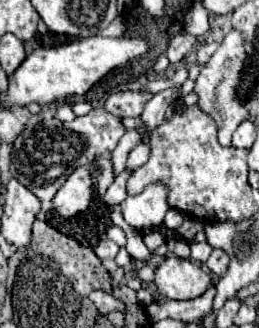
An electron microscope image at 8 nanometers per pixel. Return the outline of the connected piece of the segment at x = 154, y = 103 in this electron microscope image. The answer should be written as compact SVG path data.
M174 85L170 89L164 89L160 93L156 93L144 107L144 113L142 113L142 121L144 121L144 127L138 127L140 135L144 133L144 129L148 131L154 131L160 123L164 123L164 113L168 109L168 105L172 105L176 99L178 99L178 93L180 93L180 85Z

